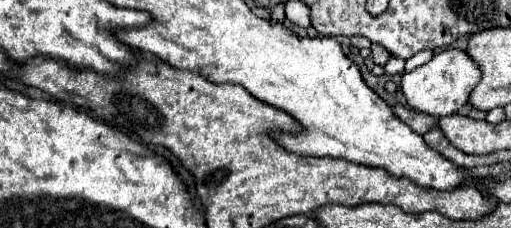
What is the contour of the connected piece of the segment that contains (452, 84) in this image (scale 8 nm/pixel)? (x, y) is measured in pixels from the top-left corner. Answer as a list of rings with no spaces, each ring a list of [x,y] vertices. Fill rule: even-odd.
[[[444,49],[438,51],[428,63],[422,67],[404,73],[402,77],[402,91],[408,101],[408,105],[416,111],[422,111],[426,115],[442,117],[442,115],[452,115],[456,113],[470,97],[474,87],[480,83],[480,65],[466,55],[462,49]]]

